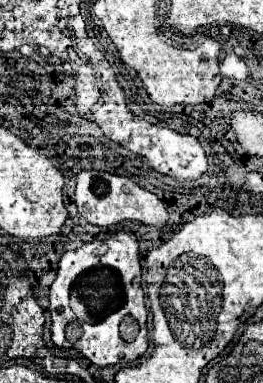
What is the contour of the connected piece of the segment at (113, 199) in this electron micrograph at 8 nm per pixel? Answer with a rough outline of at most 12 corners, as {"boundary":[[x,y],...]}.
{"boundary":[[81,171],[75,203],[97,227],[163,229],[167,209],[129,177]]}

